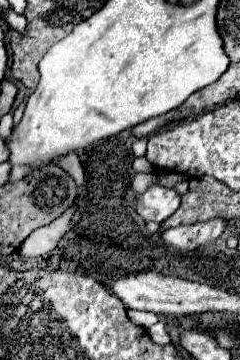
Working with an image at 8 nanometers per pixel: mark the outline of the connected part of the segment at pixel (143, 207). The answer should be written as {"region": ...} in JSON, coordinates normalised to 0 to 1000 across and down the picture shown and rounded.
{"region":[[[638,514],[604,536],[571,547],[571,592],[604,614],[688,614],[713,603],[754,569],[754,547],[729,536],[729,525],[696,525],[671,514]]]}

